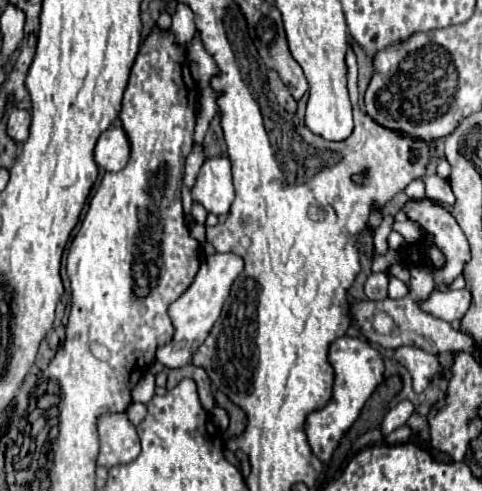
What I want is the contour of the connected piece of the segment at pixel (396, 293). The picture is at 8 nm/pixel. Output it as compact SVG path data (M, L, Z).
M390 276L390 286L388 286L388 296L390 298L404 298L406 294L408 294L408 286L402 282L402 280L398 280L398 278L394 278L394 276Z

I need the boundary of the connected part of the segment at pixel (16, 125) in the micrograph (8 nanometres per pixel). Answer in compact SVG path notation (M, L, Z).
M12 108L10 110L8 134L16 142L26 142L28 134L30 134L30 118L32 118L32 114L28 110L20 110L20 108Z

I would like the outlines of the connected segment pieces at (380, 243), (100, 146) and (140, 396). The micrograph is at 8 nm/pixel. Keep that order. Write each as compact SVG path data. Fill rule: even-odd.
M386 216L384 220L382 220L382 224L376 228L376 232L374 232L374 246L376 246L376 252L378 254L384 254L386 250L388 250L388 244L386 244L386 238L388 238L388 234L390 234L390 230L392 230L392 222L394 222L394 218L392 216Z
M112 124L106 132L102 132L94 148L96 164L108 172L122 170L128 162L128 154L130 154L130 146L122 126L118 124Z
M146 372L131 392L132 402L148 402L154 396L154 376Z

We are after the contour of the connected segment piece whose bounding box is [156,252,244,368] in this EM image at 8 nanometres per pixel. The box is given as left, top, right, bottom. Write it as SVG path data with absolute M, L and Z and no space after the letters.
M232 252L212 254L202 262L202 266L200 266L194 282L188 286L188 290L168 306L168 316L174 324L174 336L168 344L164 344L156 350L156 360L160 364L164 364L166 368L182 368L192 360L194 350L198 350L198 346L206 340L214 322L218 320L224 300L228 298L230 286L236 280L236 276L242 272L242 268L244 268L244 260Z

